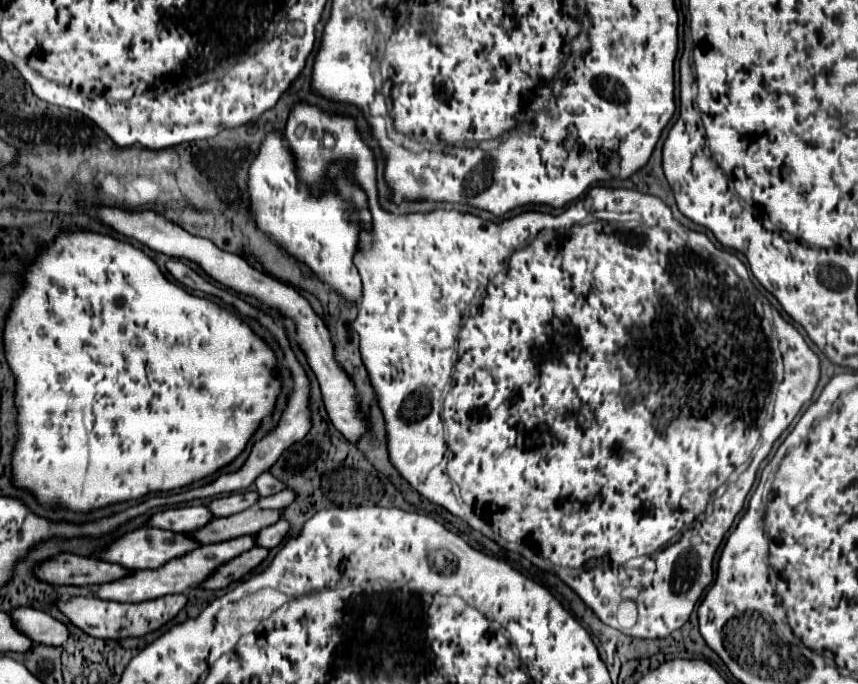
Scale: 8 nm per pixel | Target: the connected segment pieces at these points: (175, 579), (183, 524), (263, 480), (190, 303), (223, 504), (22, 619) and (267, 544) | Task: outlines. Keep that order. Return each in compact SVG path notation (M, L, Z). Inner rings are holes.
M238 536L232 540L224 540L220 544L202 544L200 548L194 548L192 552L188 552L188 556L180 556L178 560L168 560L168 564L154 568L154 570L134 570L128 572L128 576L124 576L124 580L114 580L112 584L96 584L90 586L92 594L102 598L102 600L116 600L116 602L144 602L144 600L152 600L152 598L160 598L166 594L178 594L178 592L186 592L190 590L194 584L200 584L200 580L204 580L216 566L220 566L222 562L254 548L254 538L252 536Z
M182 506L182 508L168 508L156 512L148 518L146 526L164 528L172 532L190 532L202 528L212 520L212 514L204 506Z
M264 472L256 478L256 488L258 488L260 496L270 496L270 494L276 494L276 492L284 490L284 482L276 480L270 472Z
M94 232L60 234L56 242L46 244L38 262L28 268L24 278L26 286L14 300L4 328L6 360L16 376L16 406L20 424L20 440L14 448L12 470L14 484L32 490L42 504L88 512L114 502L134 500L148 492L178 490L230 464L244 450L260 420L274 412L280 384L272 378L272 368L276 364L272 350L236 314L204 298L186 294L178 284L166 280L160 268L140 248Z
M240 492L240 494L230 494L224 498L214 498L208 504L208 508L214 514L214 518L220 518L220 516L230 516L230 514L242 512L242 510L254 506L256 500L258 500L256 492Z
M18 606L12 612L12 622L16 628L24 630L24 634L34 642L34 644L48 644L48 646L62 646L68 638L68 628L52 618L50 614L42 610L34 610L28 606Z
M280 520L276 524L270 524L268 528L262 528L258 534L256 534L256 544L262 546L262 548L274 548L282 542L282 538L286 536L288 532L288 522L286 520Z

